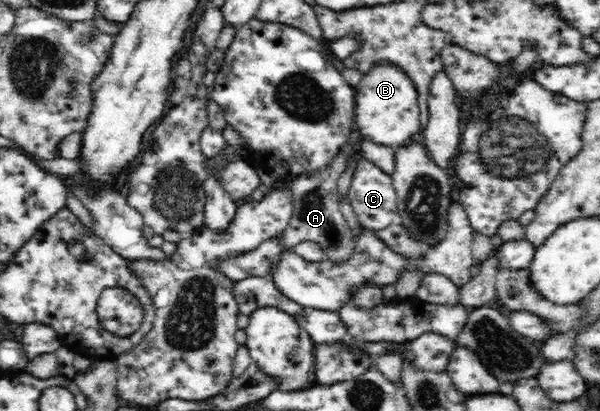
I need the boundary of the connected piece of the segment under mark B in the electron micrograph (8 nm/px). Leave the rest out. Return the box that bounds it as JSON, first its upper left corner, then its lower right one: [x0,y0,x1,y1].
[354,64,422,149]

